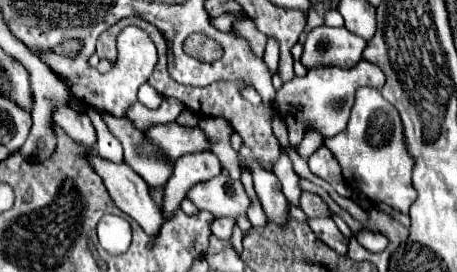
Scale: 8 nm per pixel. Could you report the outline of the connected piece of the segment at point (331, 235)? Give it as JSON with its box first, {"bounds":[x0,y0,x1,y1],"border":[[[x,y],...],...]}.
{"bounds":[309,218,349,256],"border":[[[315,218],[315,220],[309,220],[309,226],[317,234],[317,238],[323,240],[337,254],[341,254],[341,256],[347,254],[349,240],[339,232],[339,228],[335,226],[333,220],[329,220],[329,218]]]}

